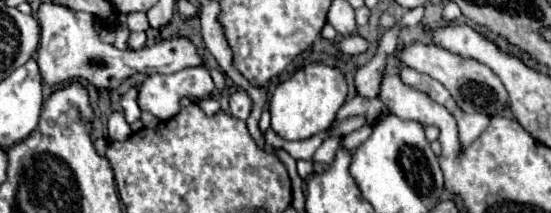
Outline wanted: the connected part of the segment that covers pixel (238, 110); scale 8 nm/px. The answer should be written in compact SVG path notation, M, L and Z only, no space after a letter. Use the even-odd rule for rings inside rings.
M238 90L230 96L230 114L232 116L246 120L250 114L250 106L252 106L252 100L248 98L248 94L244 90Z

